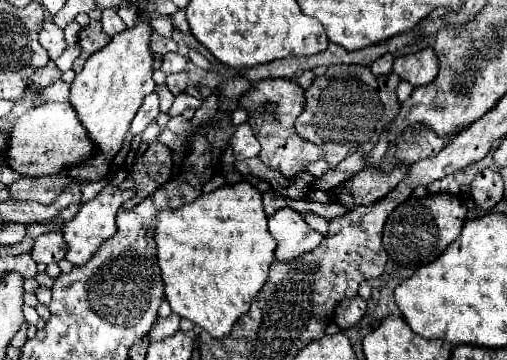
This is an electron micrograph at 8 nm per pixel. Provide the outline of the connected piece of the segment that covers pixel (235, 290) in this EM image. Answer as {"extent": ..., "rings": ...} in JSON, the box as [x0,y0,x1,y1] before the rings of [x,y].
{"extent":[157,182,275,338],"rings":[[[237,182],[201,194],[195,202],[159,214],[157,224],[157,260],[163,272],[165,296],[171,310],[181,318],[207,330],[213,338],[225,338],[233,324],[249,310],[251,300],[267,280],[269,266],[275,260],[275,238],[267,230],[267,216],[263,212],[261,194],[249,182]]]}

